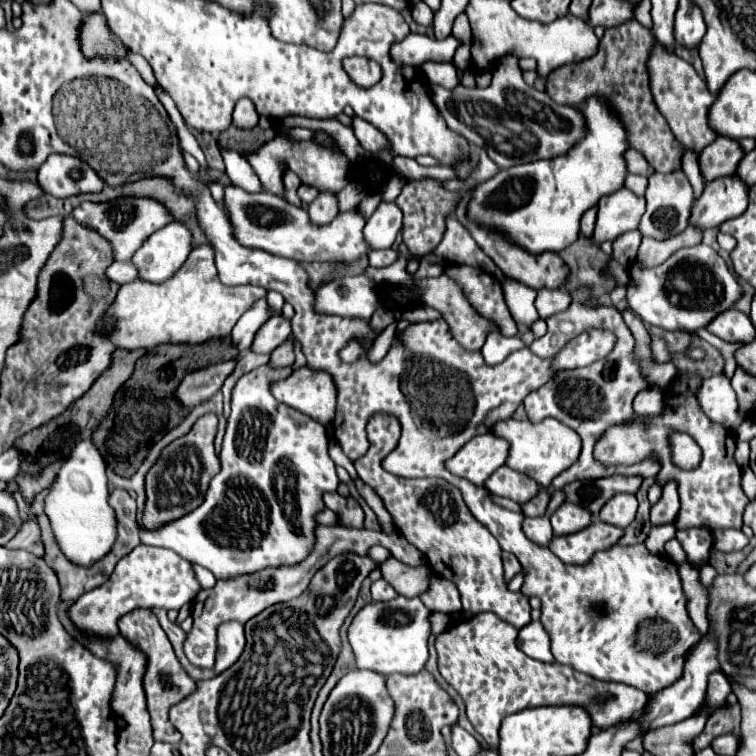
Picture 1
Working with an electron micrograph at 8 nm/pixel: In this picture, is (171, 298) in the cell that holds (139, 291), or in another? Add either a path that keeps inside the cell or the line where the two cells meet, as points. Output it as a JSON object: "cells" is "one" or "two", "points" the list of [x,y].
{"cells":"one","points":[[155,297]]}

